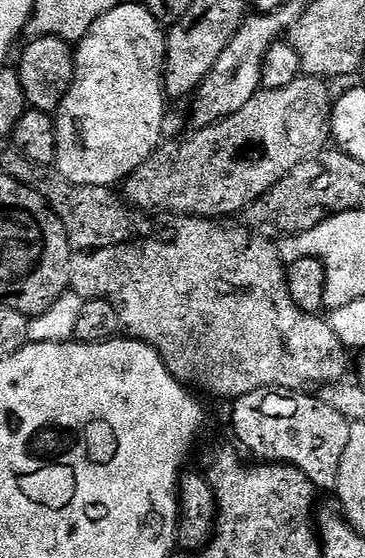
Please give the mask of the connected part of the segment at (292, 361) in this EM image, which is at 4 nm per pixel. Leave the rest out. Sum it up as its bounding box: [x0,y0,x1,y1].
[25,163,347,402]

